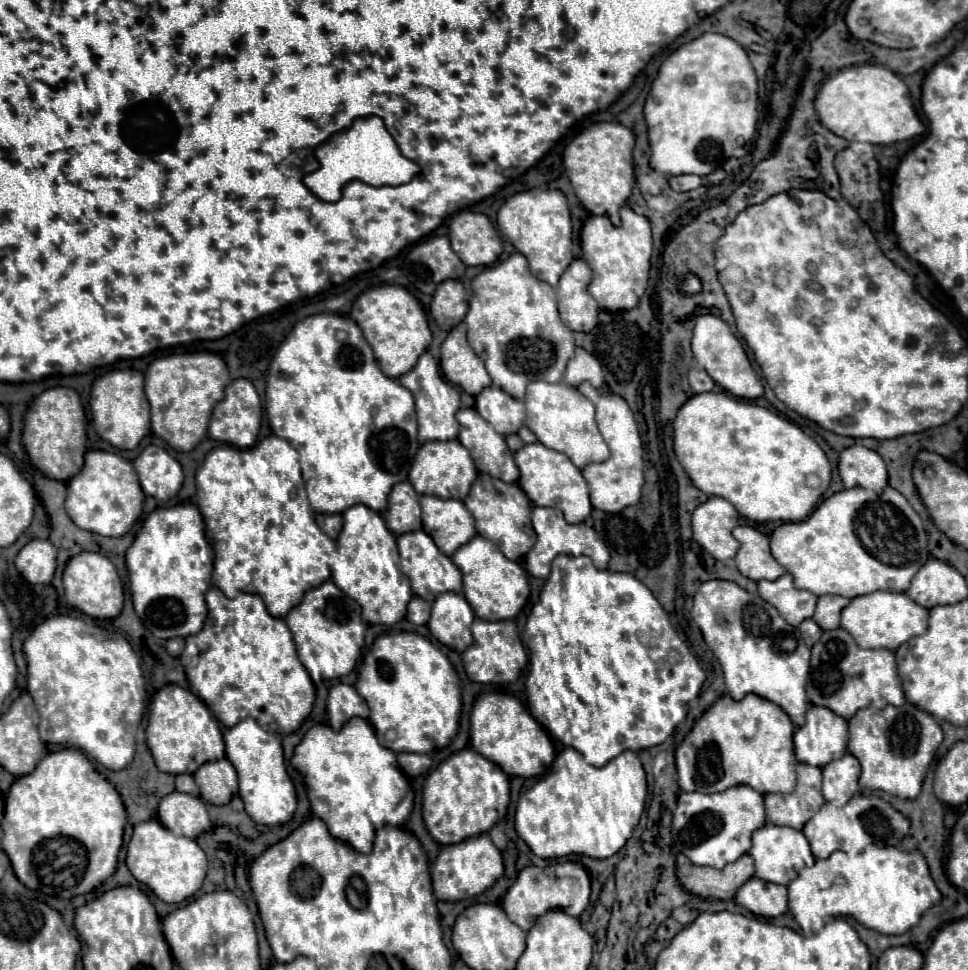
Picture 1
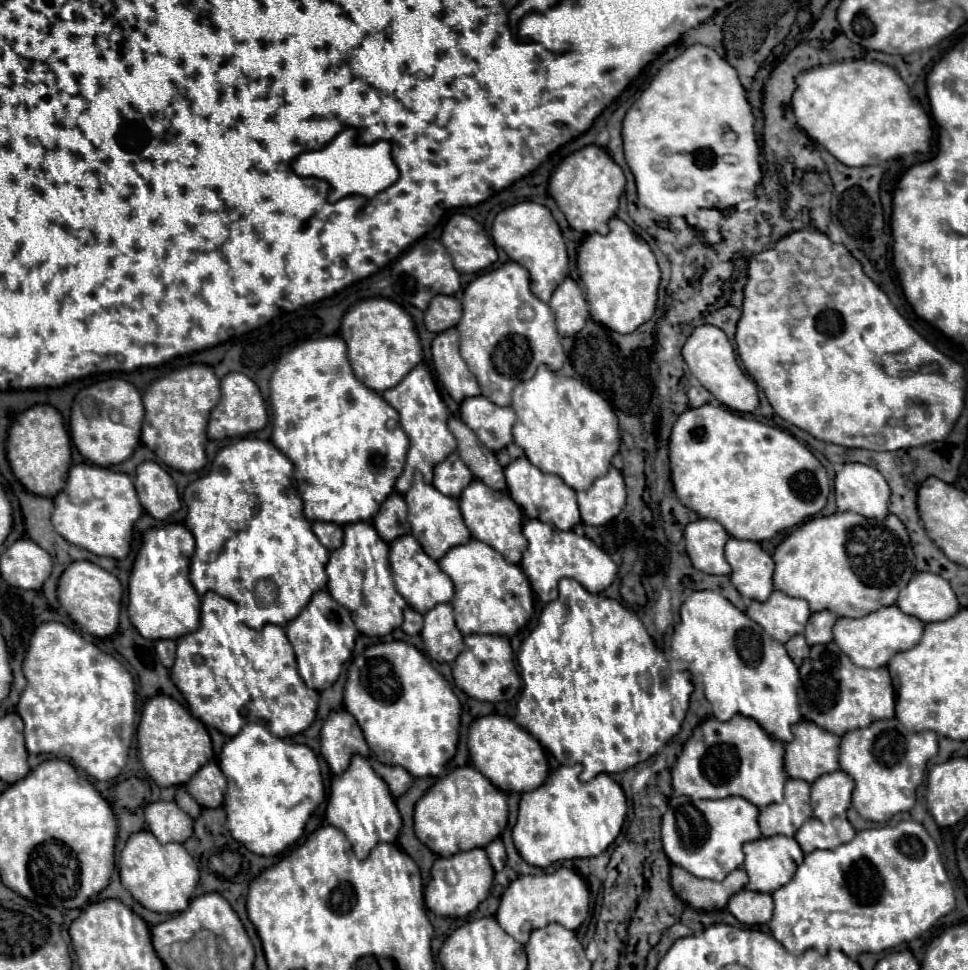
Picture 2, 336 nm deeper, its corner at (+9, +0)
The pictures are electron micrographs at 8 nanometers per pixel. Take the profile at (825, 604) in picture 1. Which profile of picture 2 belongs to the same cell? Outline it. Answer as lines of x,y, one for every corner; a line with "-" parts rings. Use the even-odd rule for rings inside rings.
828,609
812,613
810,621
806,623
806,641
808,641
808,645
830,643
832,641
832,627
834,627
836,619
838,617

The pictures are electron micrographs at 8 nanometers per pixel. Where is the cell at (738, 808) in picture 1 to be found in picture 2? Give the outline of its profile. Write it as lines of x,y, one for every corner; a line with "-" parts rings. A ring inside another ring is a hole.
670,797
668,811
662,817
664,853
674,865
700,879
722,881
730,871
742,865
742,845
758,837
758,807
744,797
726,797
716,801

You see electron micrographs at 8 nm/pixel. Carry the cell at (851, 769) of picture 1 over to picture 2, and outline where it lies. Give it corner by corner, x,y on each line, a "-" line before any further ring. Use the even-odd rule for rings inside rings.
834,771
818,777
812,783
812,807
820,821
830,821
834,817
844,817
850,807
850,795
854,789
854,779
844,771

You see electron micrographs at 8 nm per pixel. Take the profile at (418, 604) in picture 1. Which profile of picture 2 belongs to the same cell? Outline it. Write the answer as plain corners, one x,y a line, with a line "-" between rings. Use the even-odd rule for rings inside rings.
406,607
406,609
404,609
402,629
404,629
408,635
420,633
420,631
422,631
422,621
424,621
424,617
422,617
418,611
414,611
412,607

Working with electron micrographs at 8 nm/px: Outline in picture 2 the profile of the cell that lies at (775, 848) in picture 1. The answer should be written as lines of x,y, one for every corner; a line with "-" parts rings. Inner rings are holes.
784,835
760,837
756,841
750,841
744,845
744,855
746,855
744,869
750,877
748,887
752,891
762,891
762,893
774,893
776,889
786,885
794,877
798,865
802,865
802,859
804,859
804,853
802,853
800,845
796,843
796,839
790,839

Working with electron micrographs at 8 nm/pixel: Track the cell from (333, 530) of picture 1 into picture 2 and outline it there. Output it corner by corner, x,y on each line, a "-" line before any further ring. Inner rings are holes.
316,521
316,523
312,523
312,529
314,529
316,537
320,539
320,543
322,543
328,551
338,549
338,545
342,545
342,527
340,527
340,525

